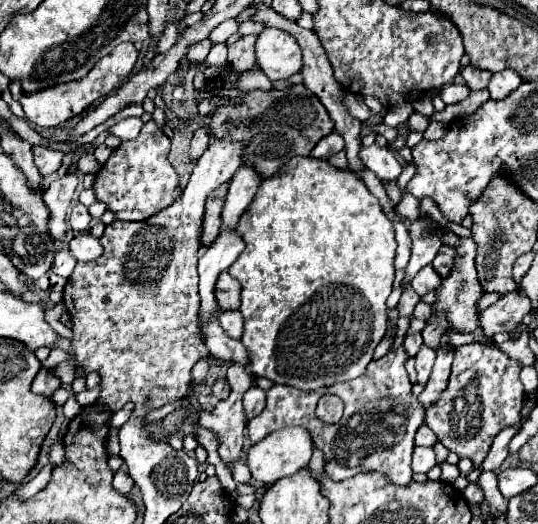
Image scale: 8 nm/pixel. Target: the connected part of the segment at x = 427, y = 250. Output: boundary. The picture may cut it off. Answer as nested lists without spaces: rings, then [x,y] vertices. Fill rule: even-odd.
[[[421,219],[411,223],[411,239],[413,239],[413,255],[411,255],[411,261],[405,269],[403,285],[409,283],[421,267],[431,265],[433,257],[437,255],[437,251],[441,247],[441,241],[433,235],[433,229]]]

